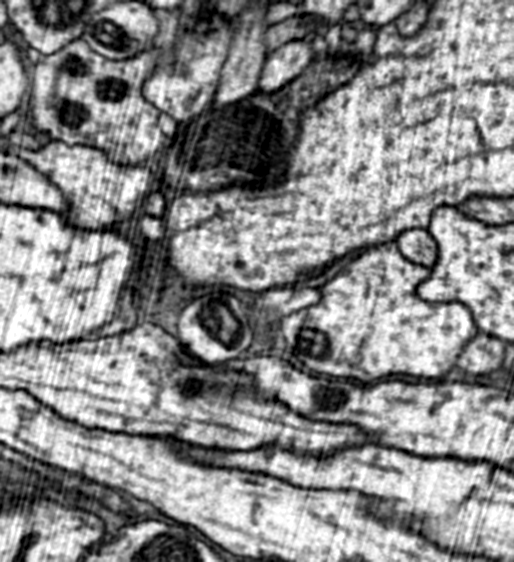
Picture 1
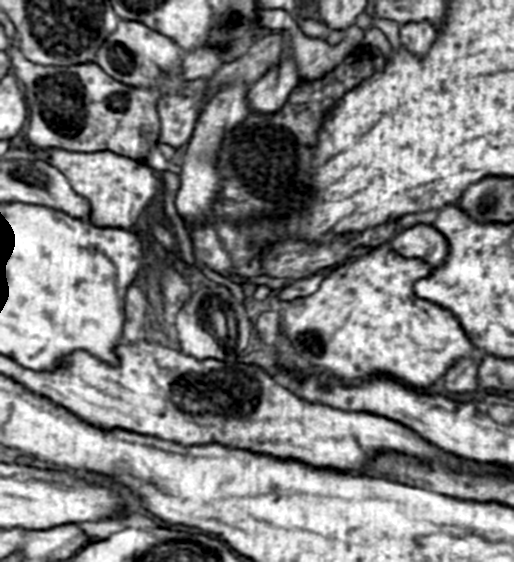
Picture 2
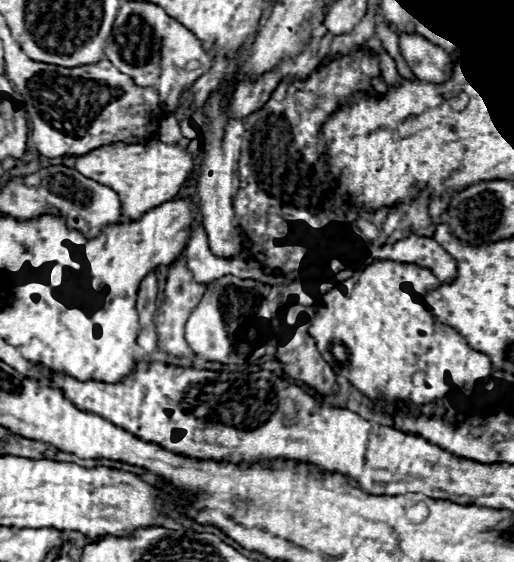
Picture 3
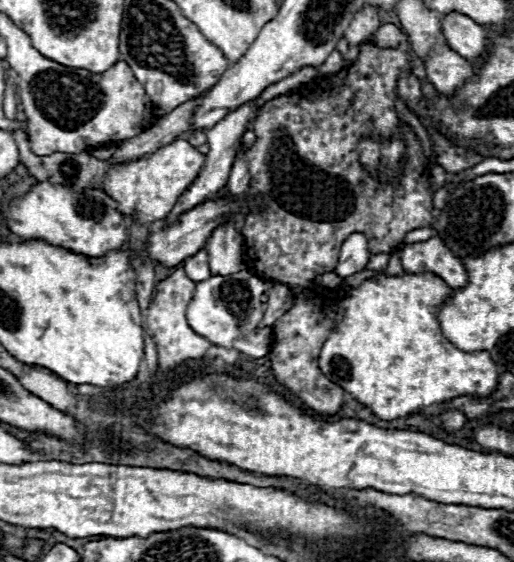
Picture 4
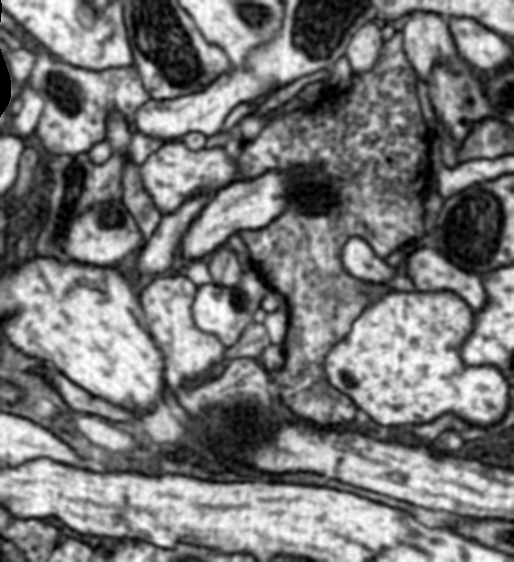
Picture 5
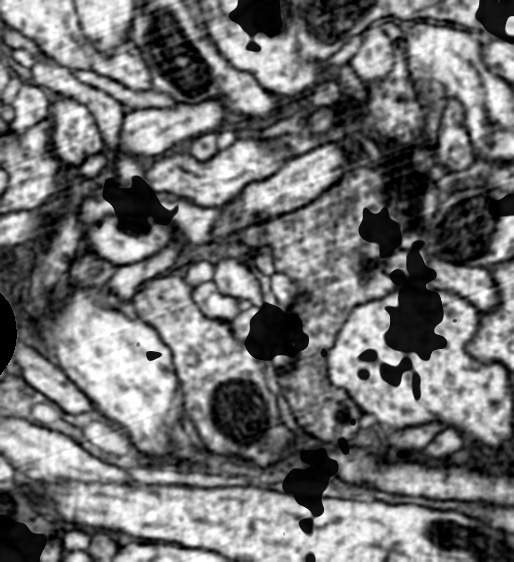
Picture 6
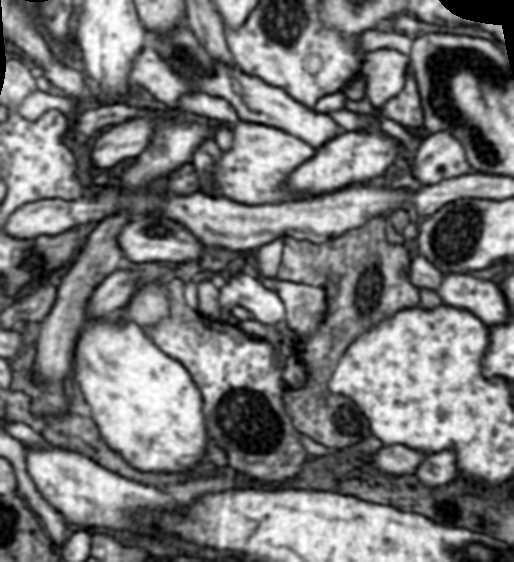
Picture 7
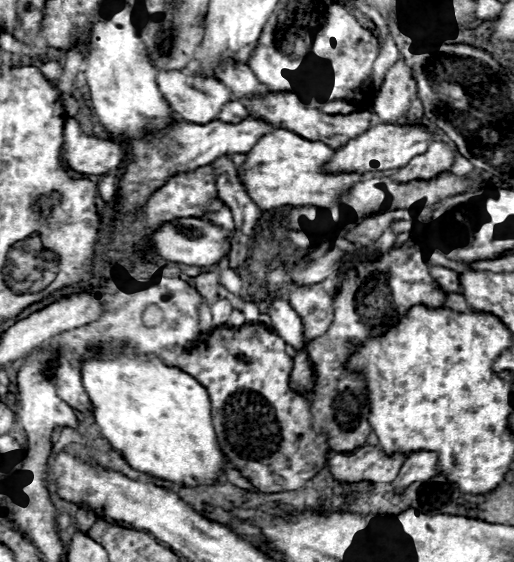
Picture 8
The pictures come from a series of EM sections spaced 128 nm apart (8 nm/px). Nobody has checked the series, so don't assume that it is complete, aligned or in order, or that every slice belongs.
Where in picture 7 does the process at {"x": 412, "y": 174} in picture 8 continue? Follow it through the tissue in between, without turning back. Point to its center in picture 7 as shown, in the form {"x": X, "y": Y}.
{"x": 440, "y": 158}

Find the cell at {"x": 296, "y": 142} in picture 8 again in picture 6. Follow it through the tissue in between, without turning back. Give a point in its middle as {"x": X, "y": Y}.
{"x": 208, "y": 184}

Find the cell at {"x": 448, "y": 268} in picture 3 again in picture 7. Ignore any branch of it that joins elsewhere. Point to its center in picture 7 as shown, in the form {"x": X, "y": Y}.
{"x": 486, "y": 300}

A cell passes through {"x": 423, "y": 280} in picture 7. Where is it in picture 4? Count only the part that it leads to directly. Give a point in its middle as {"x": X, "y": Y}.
{"x": 355, "y": 256}

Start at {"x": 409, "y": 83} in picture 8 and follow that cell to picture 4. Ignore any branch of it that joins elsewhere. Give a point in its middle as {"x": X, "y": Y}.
{"x": 366, "y": 22}

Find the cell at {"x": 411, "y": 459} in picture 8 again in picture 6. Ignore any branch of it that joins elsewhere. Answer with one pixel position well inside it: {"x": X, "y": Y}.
{"x": 448, "y": 442}

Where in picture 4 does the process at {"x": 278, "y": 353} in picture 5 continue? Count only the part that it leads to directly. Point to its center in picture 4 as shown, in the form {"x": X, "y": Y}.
{"x": 228, "y": 309}

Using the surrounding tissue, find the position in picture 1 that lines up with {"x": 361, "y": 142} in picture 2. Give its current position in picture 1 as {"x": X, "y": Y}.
{"x": 358, "y": 144}

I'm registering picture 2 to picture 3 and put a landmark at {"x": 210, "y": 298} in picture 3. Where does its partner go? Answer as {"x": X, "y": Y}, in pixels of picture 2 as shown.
{"x": 198, "y": 300}

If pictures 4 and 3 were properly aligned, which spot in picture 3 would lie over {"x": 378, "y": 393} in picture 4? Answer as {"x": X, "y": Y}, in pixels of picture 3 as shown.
{"x": 383, "y": 392}

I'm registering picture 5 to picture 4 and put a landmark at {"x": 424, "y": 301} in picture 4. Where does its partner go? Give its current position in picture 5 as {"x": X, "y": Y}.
{"x": 429, "y": 311}

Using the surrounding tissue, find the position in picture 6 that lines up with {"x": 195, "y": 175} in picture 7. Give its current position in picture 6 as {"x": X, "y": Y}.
{"x": 198, "y": 180}

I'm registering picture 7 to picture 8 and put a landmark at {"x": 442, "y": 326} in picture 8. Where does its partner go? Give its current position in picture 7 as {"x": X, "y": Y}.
{"x": 437, "y": 333}

